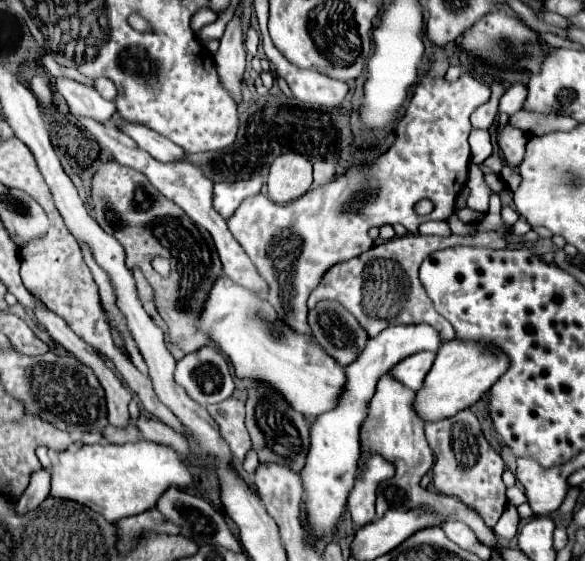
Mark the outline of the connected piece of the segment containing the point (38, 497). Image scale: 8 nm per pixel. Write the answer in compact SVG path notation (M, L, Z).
M39 469L31 475L29 487L23 491L23 495L17 501L17 511L27 513L29 509L35 509L45 497L49 495L49 471Z

